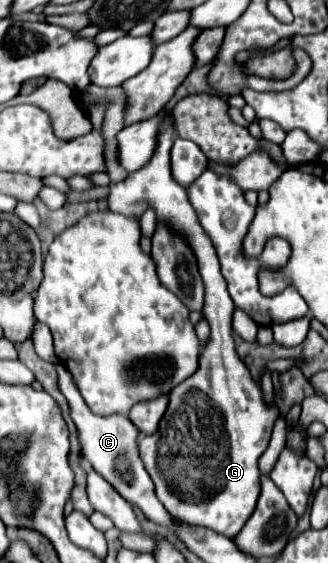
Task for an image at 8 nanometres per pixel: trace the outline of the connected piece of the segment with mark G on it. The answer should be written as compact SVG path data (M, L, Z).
M162 118L154 156L138 172L130 172L122 182L110 188L108 208L134 218L140 218L146 208L152 208L158 222L166 224L190 244L206 288L202 314L210 324L210 340L202 346L198 370L170 392L170 404L160 420L158 432L138 440L138 454L156 486L156 496L174 520L208 526L232 538L254 512L260 494L258 458L270 442L280 410L264 400L260 386L234 350L230 326L234 302L226 290L226 280L220 274L220 264L210 238L204 234L194 208L190 208L186 190L172 178L172 142L172 122Z

